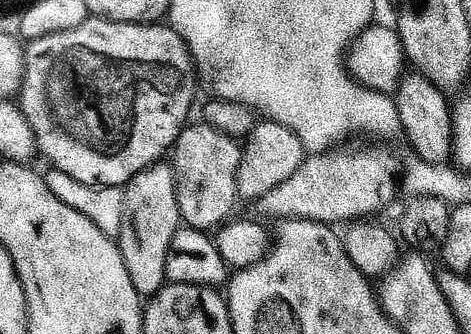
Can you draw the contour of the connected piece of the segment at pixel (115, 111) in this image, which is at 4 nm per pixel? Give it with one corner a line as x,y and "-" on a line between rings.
90,17
78,29
70,29
62,33
47,35
41,39
33,39
27,44
24,56
24,83
20,86
18,106
24,112
26,121
30,121
30,129
34,129
36,145
41,156
52,162
57,171
66,173
66,177
74,177
74,181
82,181
82,185
91,187
124,187
132,182
138,173
148,167
155,167
160,159
175,148
176,138
189,126
188,114
196,103
196,87
198,88
198,72
196,64
187,45
178,37
178,33
167,25
145,25
142,23
116,23
113,19

